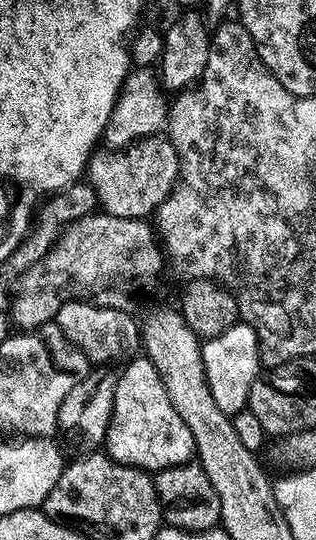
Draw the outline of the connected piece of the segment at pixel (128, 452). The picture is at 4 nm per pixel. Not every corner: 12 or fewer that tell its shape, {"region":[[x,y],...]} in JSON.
{"region":[[153,362],[116,376],[109,458],[150,473],[190,462],[191,429]]}

